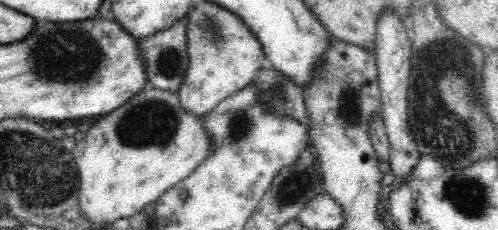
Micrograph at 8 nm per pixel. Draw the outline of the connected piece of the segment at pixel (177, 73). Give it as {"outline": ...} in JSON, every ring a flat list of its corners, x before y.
{"outline":[[186,16,168,30,138,40,150,85,177,93,189,66,186,46]]}

